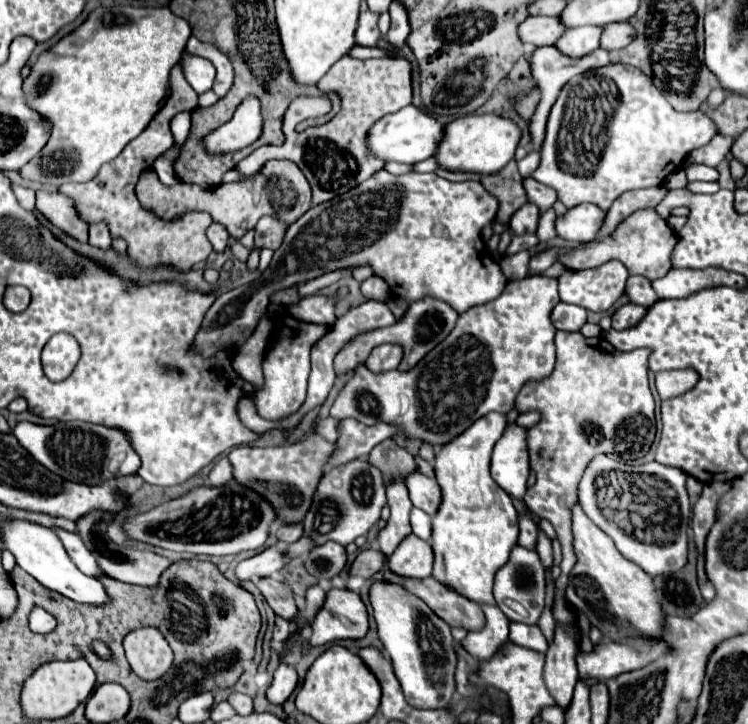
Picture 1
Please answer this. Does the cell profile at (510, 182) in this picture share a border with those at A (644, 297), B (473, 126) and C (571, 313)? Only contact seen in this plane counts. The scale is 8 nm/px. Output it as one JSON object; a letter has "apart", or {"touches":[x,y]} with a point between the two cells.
{"A":"apart","B":{"touches":[498,170]},"C":"apart"}

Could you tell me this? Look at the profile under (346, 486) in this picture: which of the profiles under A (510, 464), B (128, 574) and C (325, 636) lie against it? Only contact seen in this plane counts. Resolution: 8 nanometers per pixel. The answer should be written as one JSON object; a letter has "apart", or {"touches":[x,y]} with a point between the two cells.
{"A":"apart","B":"apart","C":"apart"}

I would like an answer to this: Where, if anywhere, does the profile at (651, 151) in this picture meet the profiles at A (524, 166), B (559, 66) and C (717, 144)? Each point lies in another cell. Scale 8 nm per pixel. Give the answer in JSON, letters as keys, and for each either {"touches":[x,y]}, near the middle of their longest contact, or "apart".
{"A":{"touches":[538,164]},"B":{"touches":[547,119]},"C":{"touches":[698,148]}}

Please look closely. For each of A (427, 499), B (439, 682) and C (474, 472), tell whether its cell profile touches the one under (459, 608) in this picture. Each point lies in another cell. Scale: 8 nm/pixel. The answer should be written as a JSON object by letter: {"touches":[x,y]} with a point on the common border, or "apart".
{"A":"apart","B":{"touches":[419,599]},"C":{"touches":[456,590]}}

